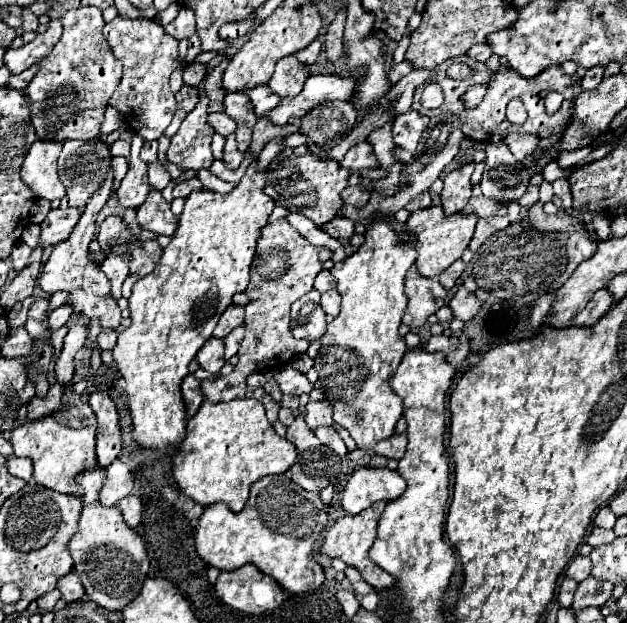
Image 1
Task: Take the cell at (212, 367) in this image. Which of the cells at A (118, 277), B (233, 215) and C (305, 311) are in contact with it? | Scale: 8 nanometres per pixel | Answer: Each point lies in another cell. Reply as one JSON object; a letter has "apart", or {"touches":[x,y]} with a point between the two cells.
{"A":"apart","B":{"touches":[201,346]},"C":"apart"}

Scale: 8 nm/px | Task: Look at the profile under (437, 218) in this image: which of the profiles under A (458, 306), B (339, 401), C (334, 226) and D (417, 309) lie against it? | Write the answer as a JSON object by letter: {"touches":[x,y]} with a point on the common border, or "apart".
{"A":"apart","B":{"touches":[413,245]},"C":"apart","D":{"touches":[424,275]}}

